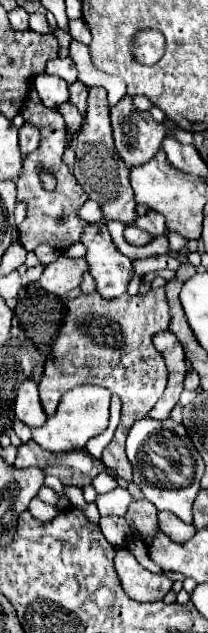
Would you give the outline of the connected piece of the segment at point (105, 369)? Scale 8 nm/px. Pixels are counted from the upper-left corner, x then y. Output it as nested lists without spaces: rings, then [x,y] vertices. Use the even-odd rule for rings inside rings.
[[[153,287],[151,291],[147,291],[145,295],[121,295],[117,299],[103,299],[97,291],[95,293],[83,293],[75,299],[67,301],[67,317],[63,321],[63,327],[53,343],[51,355],[45,363],[45,373],[41,377],[39,383],[39,395],[41,395],[41,403],[43,409],[49,417],[55,415],[55,409],[59,407],[61,397],[79,385],[99,385],[109,389],[113,395],[117,395],[121,399],[121,423],[119,429],[111,441],[111,447],[105,449],[101,461],[107,469],[115,471],[117,477],[125,479],[127,483],[131,483],[131,463],[125,455],[125,439],[127,433],[131,429],[131,425],[139,419],[143,419],[147,415],[147,411],[159,401],[159,397],[165,391],[167,385],[167,369],[163,363],[163,357],[157,353],[157,349],[153,347],[153,335],[167,331],[169,329],[169,303],[165,299],[165,287]]]

